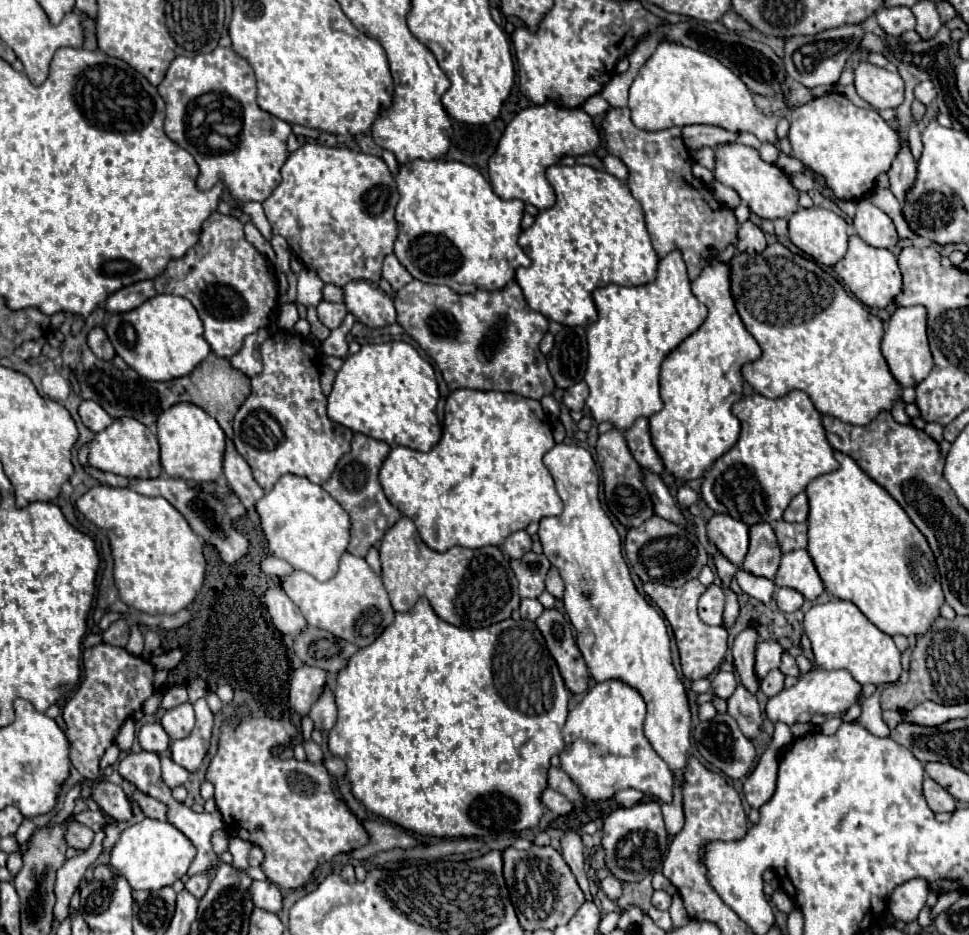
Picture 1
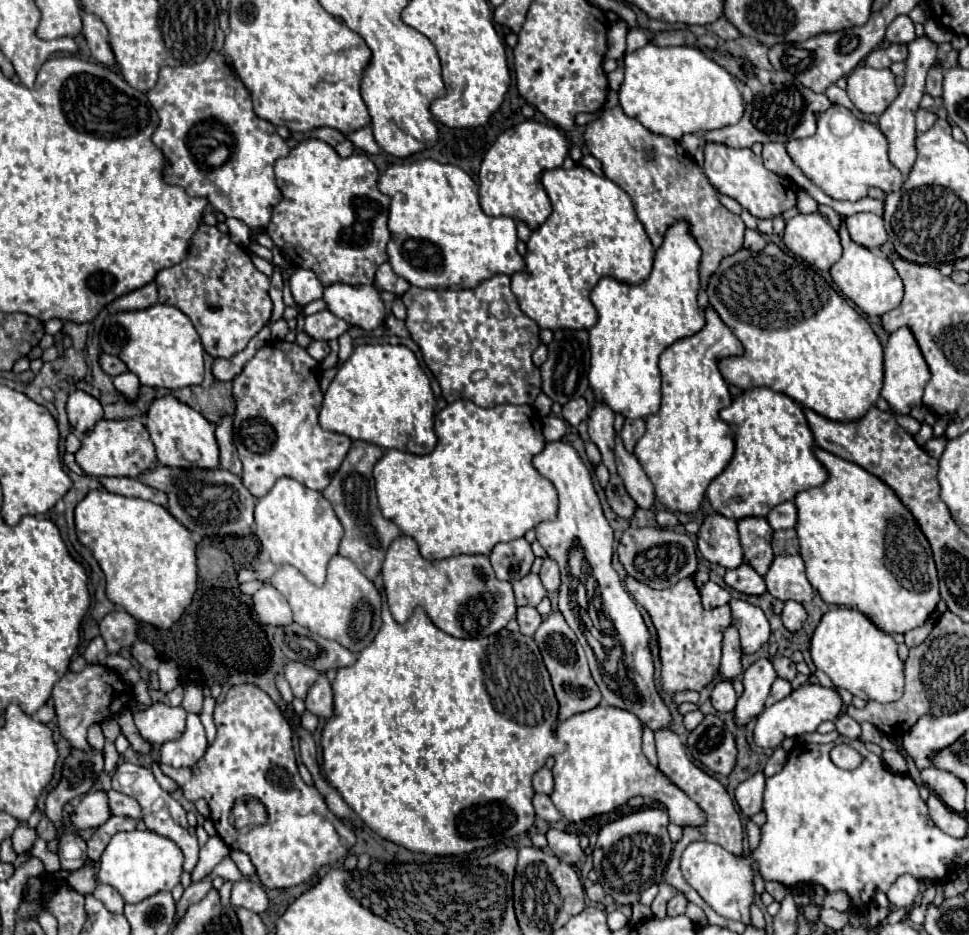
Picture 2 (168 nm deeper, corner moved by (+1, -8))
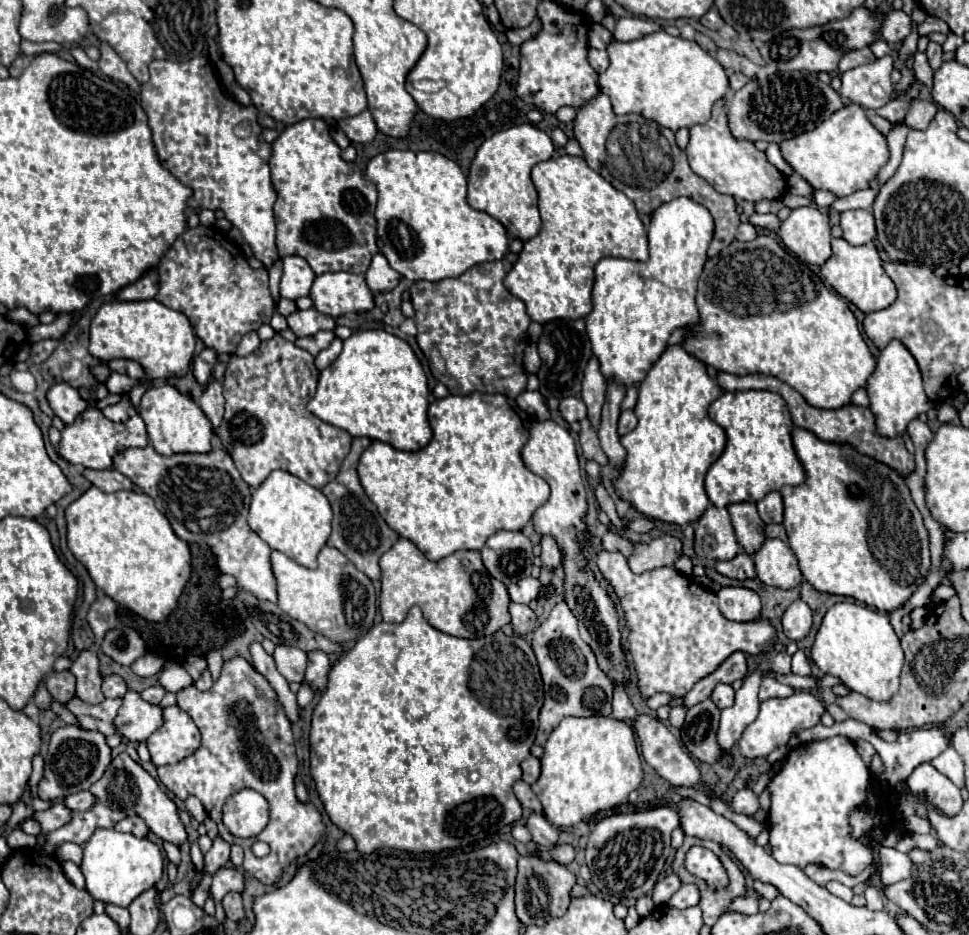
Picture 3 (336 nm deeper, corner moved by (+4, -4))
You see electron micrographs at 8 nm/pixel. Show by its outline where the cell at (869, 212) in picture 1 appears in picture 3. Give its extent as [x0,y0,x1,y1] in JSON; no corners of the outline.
[840,210,876,246]

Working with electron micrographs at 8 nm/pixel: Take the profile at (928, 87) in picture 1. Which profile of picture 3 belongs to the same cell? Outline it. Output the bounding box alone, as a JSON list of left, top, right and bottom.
[926,42,942,70]

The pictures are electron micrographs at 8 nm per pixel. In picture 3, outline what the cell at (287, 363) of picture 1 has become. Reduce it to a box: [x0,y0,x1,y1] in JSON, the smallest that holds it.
[216,334,352,488]

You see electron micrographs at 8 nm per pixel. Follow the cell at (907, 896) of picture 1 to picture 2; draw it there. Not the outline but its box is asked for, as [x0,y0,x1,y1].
[887,876,919,910]

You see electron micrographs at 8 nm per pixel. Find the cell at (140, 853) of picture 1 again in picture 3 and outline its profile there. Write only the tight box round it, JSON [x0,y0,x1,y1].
[80,828,164,906]

